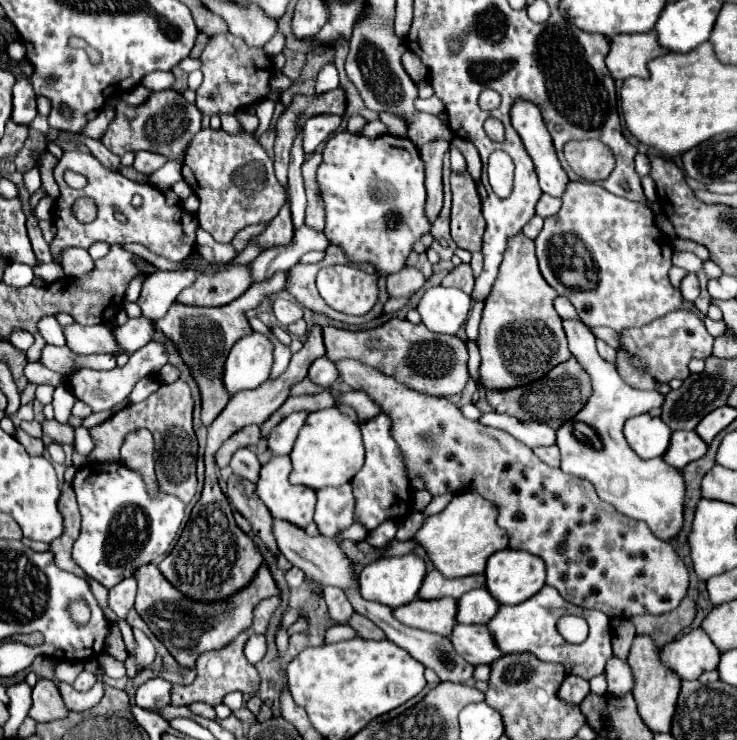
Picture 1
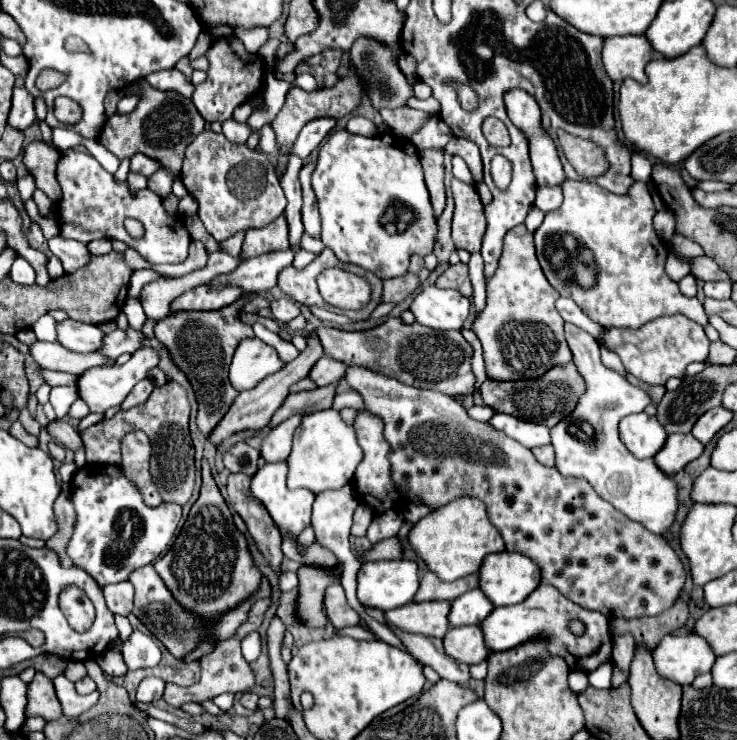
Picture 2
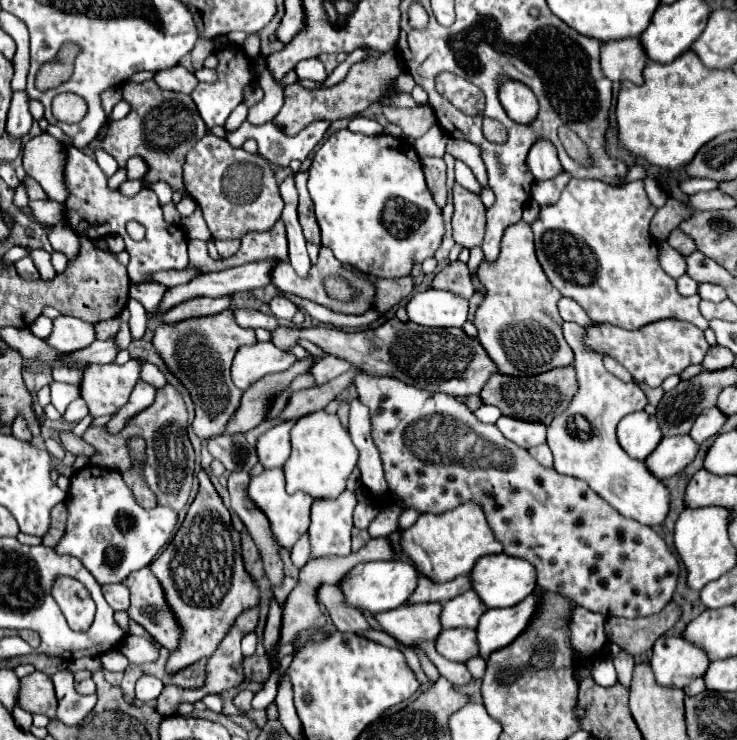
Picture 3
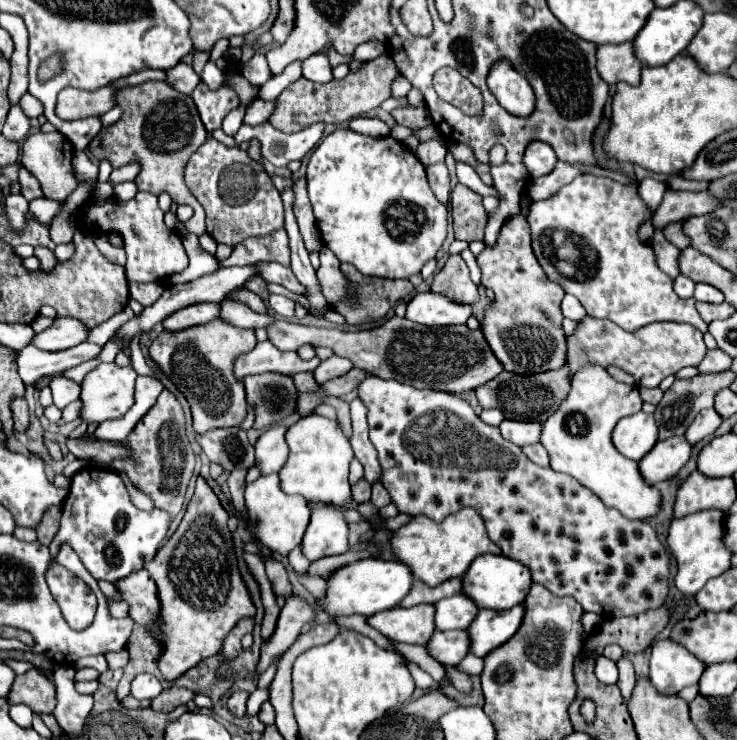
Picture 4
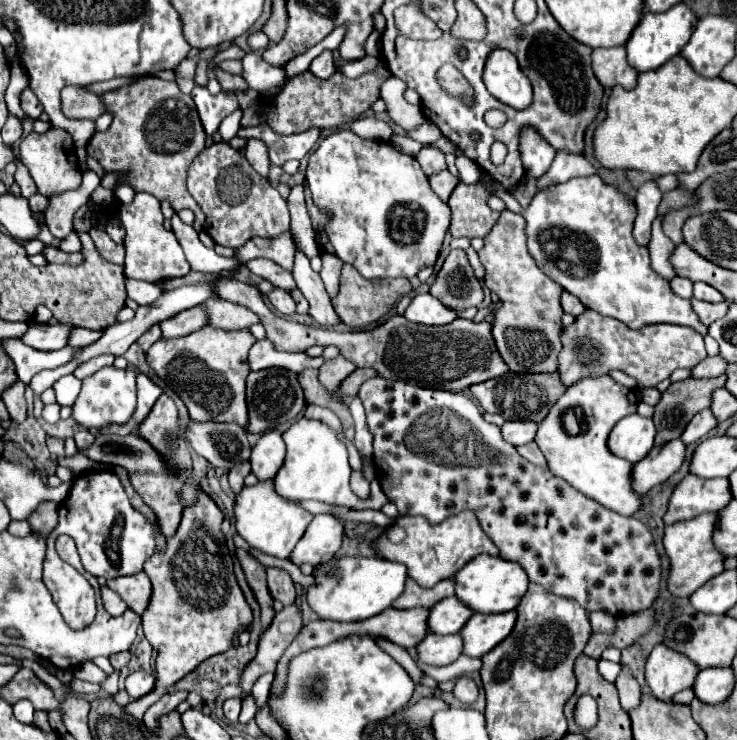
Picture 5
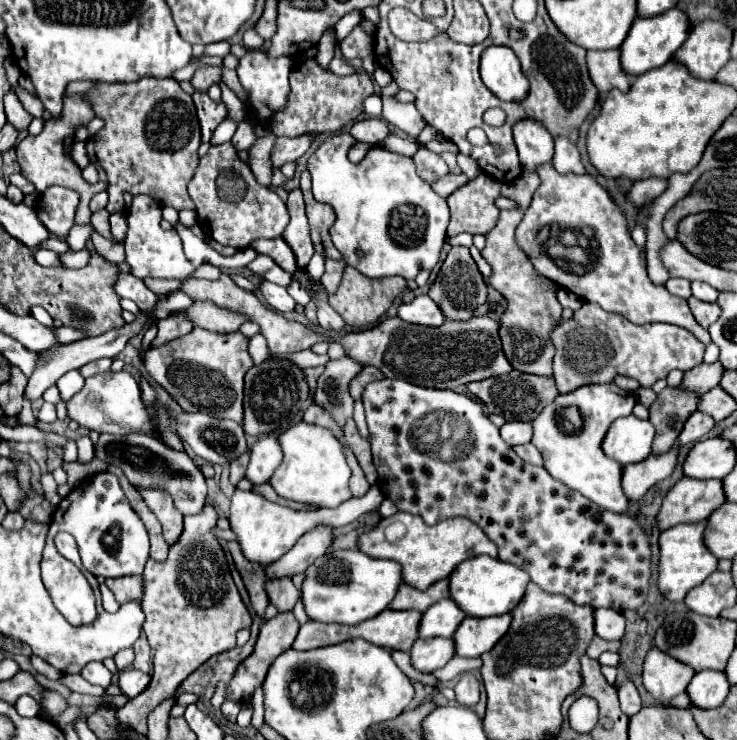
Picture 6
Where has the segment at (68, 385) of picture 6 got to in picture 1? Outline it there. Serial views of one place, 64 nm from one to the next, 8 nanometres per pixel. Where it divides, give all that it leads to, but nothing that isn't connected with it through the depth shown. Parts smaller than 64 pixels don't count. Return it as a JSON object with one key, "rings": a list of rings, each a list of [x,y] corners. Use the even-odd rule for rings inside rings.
{"rings":[[[58,386],[56,392],[53,394],[52,406],[54,410],[55,419],[60,424],[68,424],[70,418],[70,408],[74,406],[76,398],[72,396],[72,392],[68,392],[66,386]]]}

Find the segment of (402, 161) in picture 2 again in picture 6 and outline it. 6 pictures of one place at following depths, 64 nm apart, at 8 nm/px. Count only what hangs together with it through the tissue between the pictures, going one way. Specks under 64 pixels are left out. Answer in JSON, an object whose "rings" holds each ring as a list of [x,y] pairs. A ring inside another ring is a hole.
{"rings":[[[336,134],[308,158],[314,198],[330,204],[336,212],[336,222],[330,228],[336,250],[348,266],[368,278],[402,276],[412,280],[420,270],[432,270],[446,240],[450,218],[446,200],[416,174],[412,158],[372,146],[360,164],[352,164],[348,150],[354,144],[350,134]]]}

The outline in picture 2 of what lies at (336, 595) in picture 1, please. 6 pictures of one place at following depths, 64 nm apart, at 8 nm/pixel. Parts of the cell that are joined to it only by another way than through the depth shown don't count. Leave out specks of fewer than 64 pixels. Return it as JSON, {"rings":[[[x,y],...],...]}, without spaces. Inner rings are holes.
{"rings":[[[330,584],[326,588],[326,598],[324,598],[326,614],[334,628],[346,628],[346,626],[356,626],[360,622],[360,616],[348,606],[344,588],[340,584]]]}

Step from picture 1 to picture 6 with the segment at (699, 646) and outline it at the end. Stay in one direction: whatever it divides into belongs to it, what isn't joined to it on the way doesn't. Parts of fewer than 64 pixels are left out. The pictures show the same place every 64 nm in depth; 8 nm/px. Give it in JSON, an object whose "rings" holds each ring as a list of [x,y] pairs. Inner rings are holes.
{"rings":[[[652,648],[644,660],[642,680],[656,702],[668,704],[676,694],[686,690],[694,674],[696,672],[692,666],[668,656],[658,648]]]}

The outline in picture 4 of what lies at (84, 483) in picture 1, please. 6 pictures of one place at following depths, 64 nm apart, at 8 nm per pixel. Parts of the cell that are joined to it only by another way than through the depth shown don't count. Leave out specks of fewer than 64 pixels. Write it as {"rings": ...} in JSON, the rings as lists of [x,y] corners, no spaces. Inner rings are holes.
{"rings":[[[102,466],[82,468],[70,480],[68,496],[62,504],[62,524],[49,545],[50,554],[56,556],[63,542],[66,542],[82,560],[86,570],[96,580],[118,582],[128,574],[140,570],[144,562],[152,560],[168,538],[170,514],[154,508],[152,512],[138,510],[128,496],[122,478]]]}

